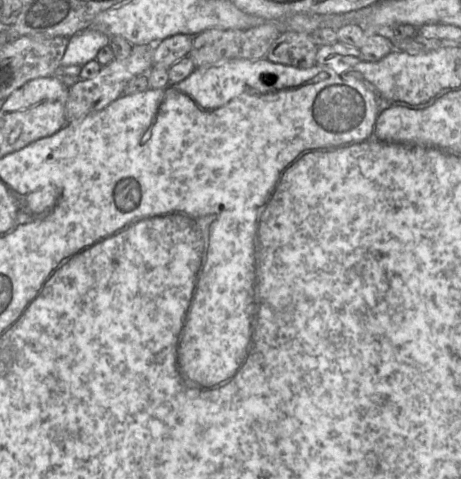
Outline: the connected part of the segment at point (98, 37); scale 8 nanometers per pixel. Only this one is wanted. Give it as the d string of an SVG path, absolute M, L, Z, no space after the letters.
M88 28L69 38L61 65L83 66L96 60L98 51L110 43L110 36L93 28Z

